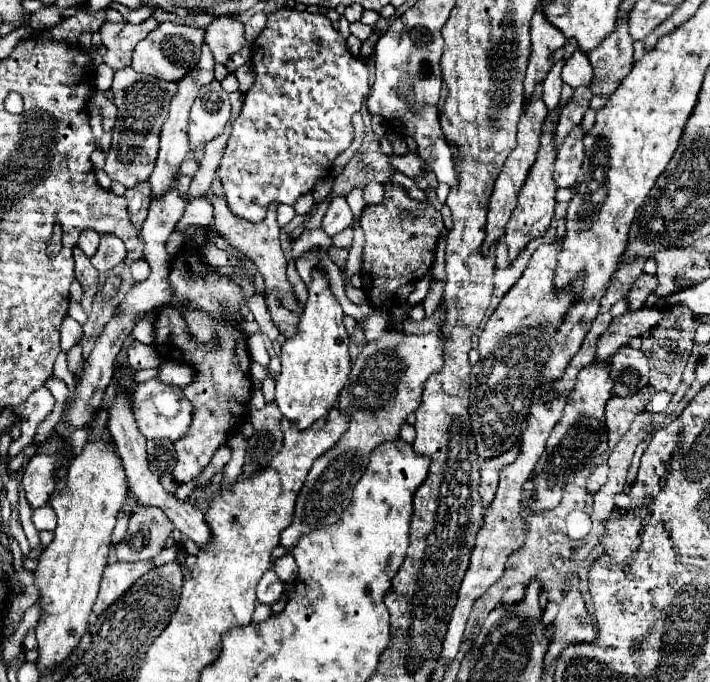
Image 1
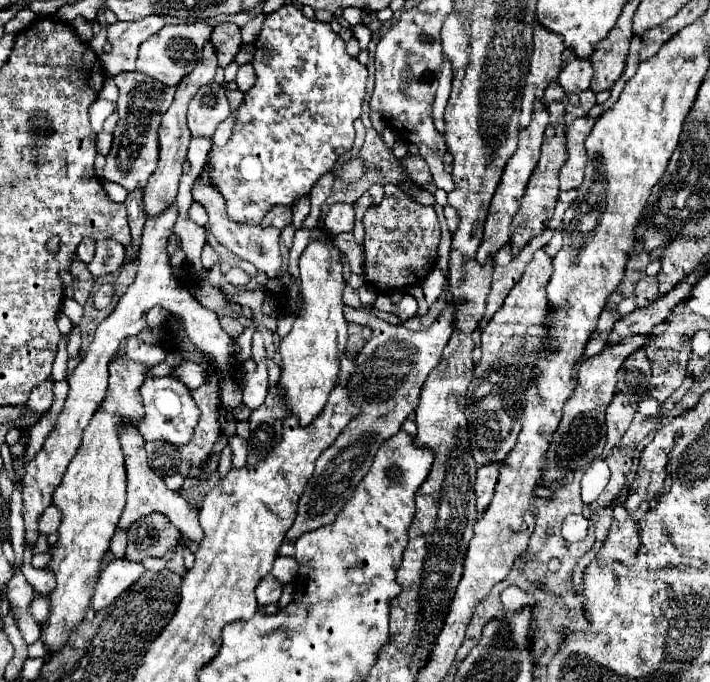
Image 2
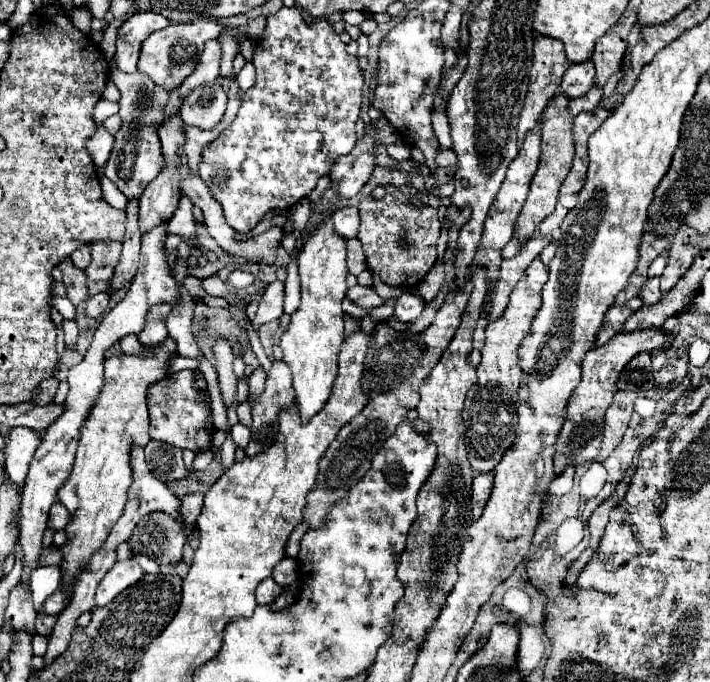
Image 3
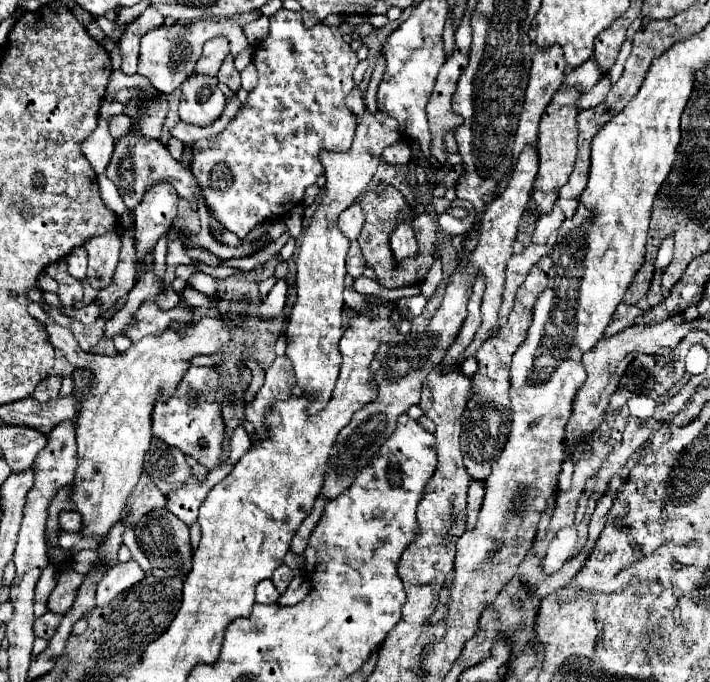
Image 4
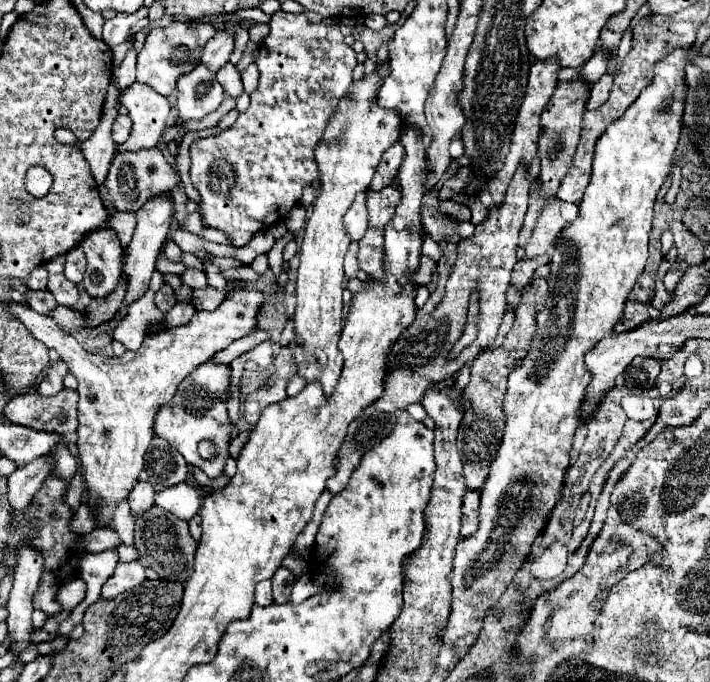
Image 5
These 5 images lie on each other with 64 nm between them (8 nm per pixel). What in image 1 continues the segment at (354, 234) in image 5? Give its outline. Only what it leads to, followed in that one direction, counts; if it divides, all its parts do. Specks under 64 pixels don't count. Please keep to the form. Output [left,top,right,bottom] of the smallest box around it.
[322,196,354,236]

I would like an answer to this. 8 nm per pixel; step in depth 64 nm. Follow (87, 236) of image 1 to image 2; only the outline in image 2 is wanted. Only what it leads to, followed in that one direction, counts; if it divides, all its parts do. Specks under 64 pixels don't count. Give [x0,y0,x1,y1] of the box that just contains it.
[76,238,94,264]

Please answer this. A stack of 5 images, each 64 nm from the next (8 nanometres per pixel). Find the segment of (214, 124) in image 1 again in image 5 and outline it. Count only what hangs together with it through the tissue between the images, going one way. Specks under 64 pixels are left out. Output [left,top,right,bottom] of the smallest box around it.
[178,64,224,122]

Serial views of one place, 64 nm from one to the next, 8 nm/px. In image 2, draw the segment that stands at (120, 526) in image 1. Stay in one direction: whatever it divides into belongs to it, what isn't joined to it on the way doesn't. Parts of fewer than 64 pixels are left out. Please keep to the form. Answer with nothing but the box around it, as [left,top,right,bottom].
[110,532,126,558]

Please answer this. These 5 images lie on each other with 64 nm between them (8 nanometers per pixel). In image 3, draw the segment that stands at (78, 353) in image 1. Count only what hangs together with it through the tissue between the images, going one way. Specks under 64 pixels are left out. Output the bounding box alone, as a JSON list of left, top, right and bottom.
[62,320,78,348]

